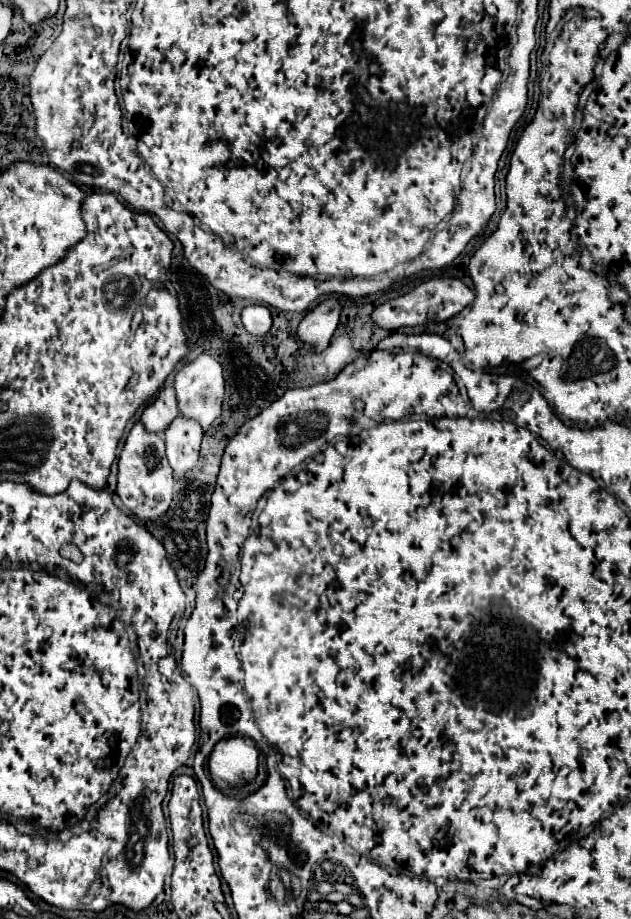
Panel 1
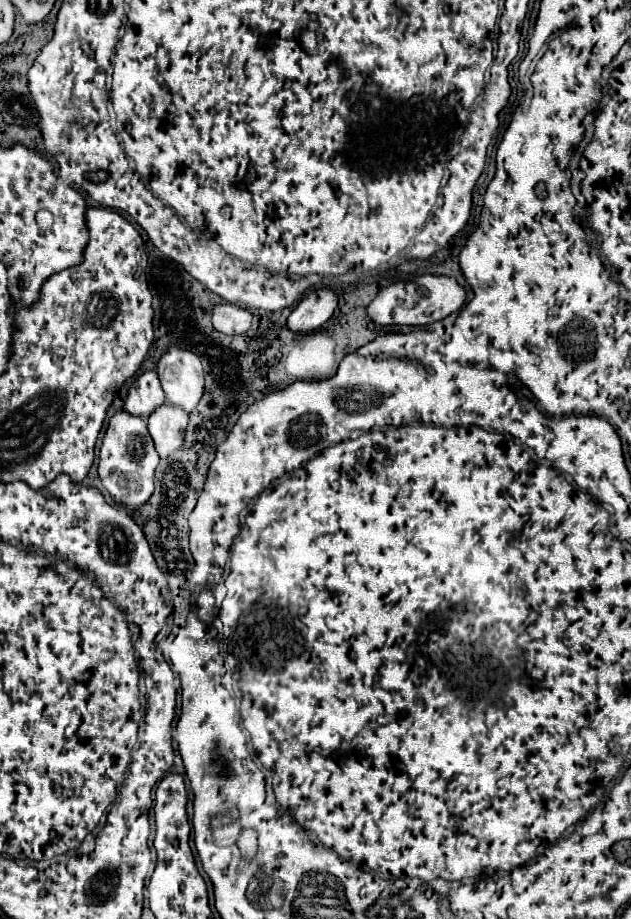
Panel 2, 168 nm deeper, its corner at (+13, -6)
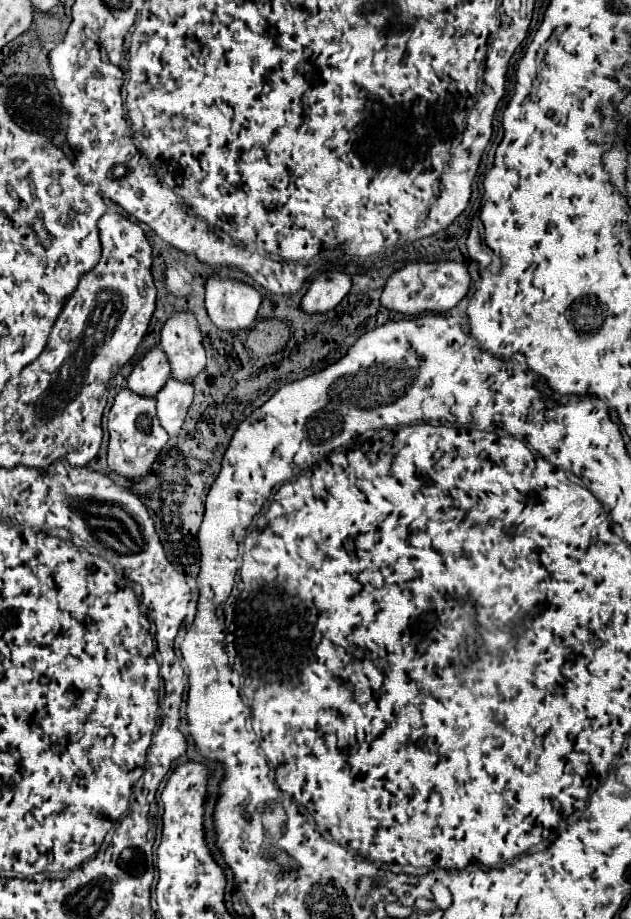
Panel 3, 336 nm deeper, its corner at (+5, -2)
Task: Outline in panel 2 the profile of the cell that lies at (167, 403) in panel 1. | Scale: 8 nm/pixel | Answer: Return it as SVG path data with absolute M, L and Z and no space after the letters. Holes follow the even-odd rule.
M147 370L137 376L135 384L127 390L127 398L123 400L123 408L133 416L147 418L151 410L159 408L159 404L165 402L163 388L159 384L157 372Z

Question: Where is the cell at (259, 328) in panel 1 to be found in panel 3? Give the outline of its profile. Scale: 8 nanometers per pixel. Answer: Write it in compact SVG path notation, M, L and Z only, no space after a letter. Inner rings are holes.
M209 278L205 284L205 306L219 330L235 332L253 326L259 304L261 294L243 282Z

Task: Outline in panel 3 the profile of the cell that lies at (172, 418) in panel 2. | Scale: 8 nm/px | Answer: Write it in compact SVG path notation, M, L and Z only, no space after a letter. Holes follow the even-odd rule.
M171 378L165 388L155 396L155 400L159 422L169 432L169 436L177 436L193 402L193 388Z

